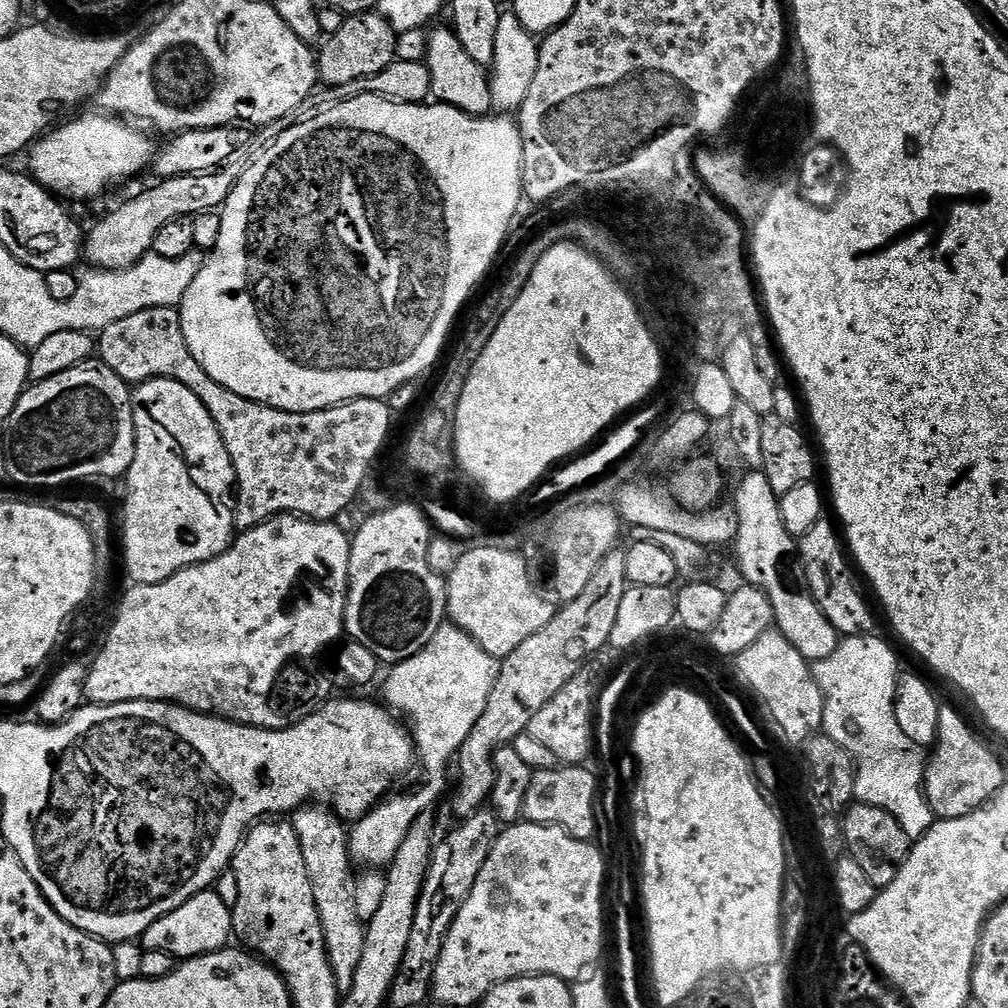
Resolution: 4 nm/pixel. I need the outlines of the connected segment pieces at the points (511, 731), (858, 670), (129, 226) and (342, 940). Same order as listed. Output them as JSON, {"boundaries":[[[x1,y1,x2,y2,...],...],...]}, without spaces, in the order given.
{"boundaries":[[[626,551,608,552,606,558,598,562,598,570,590,574,590,586,586,586,578,598,567,601,564,609,552,615,538,634,530,634,518,650,499,661,498,678,494,690,490,690,490,698,486,698,486,710,482,710,482,718,478,718,458,753,460,785,452,800,457,817,473,816,491,801,496,781,492,758,496,750,516,742,512,740,520,735,523,737,530,726,530,718,534,718,534,714,538,714,538,710,542,710,542,706,546,706,546,702,550,702,550,698,554,698,554,694,584,668,585,662,609,647,614,621,618,619,618,610,628,587]],[[877,634,867,636,845,636,839,646,830,654,830,658,815,661,816,681,824,695,823,731,834,742,841,744,855,764,856,793,855,799,862,804,878,806,886,810,902,826,910,838,919,838,931,830,934,823,932,807,924,794,925,749,919,748,910,738,906,738,898,718,894,714,896,701,896,681,901,675,902,667,896,661,896,652]],[[232,170,205,172,198,176,175,176,169,180,156,182,153,188,137,194,133,200,120,204,105,220,100,220,86,232,84,256,89,265,97,269,109,268,122,270,134,266,141,258,152,252,154,238,158,230,179,216,197,216,200,212,211,212,219,209,232,192,238,176]],[[305,806,291,813,292,829,298,834,302,846,302,862,310,874,314,886,314,898,318,906,318,918,322,918,322,930,326,934,326,950,334,978,341,993,346,994,358,974,362,962,365,921,360,919,356,905,357,877,352,876,354,861,348,855,349,829,331,808,327,806]]]}

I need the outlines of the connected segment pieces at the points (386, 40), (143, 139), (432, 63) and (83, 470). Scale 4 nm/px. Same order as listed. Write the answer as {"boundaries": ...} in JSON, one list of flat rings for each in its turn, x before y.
{"boundaries":[[[379,11,359,12,344,21,338,34,327,37,328,45,318,56,318,76,325,85,339,86,361,80,386,70,396,60,396,38,398,33,386,22]],[[95,110,89,116,80,116,77,120,72,120,69,124,64,124,61,128,53,127,51,131,40,137,35,144,31,145,27,153,30,174,43,188,50,189,61,198,72,200,92,200,95,196,103,194,107,188,112,188,115,184,120,184,123,180,128,180,131,176,136,176,144,171,155,161,158,151,158,144,155,144,144,131,135,123,127,119,103,111]],[[433,27,428,32,428,55,426,57,432,82,432,96,439,103,446,104,450,108,457,108,459,112,464,112,467,116,489,115,493,111,492,86,485,65,474,62,474,58,466,54,462,42,458,42,456,33,451,27,435,28]],[[99,358,82,362,70,370,62,370,62,374,54,374,54,378,46,378,37,384,29,383,10,414,6,435,8,435,8,445,4,448,4,460,8,463,8,476,16,484,25,484,28,488,60,488,63,484,74,483,75,480,88,480,91,476,127,477,130,466,134,462,134,450,136,449,130,385,122,378,118,378,118,374,114,374,114,370,110,370,110,366,106,366]]]}

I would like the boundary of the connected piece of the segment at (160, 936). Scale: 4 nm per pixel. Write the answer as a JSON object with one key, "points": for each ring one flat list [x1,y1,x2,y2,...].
{"points":[[209,890,191,896,182,902,182,906,178,906,178,910,170,910,170,914,158,918,158,922,151,924,144,932,142,947,145,952,162,950,183,962,229,947,233,936,232,910,226,906,226,902,222,902,222,898,218,898,216,891]]}

